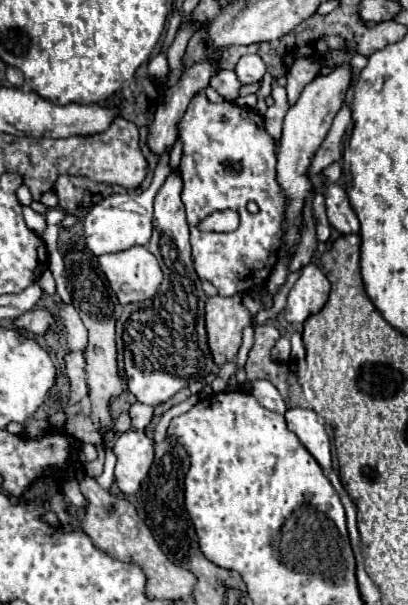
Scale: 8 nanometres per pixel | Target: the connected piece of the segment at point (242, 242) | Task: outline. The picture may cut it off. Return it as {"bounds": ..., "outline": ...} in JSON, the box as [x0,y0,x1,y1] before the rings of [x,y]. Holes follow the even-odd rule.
{"bounds":[180,93,284,297],"outline":[[[198,93],[180,121],[180,139],[184,143],[180,161],[180,173],[184,179],[182,201],[190,223],[194,269],[200,281],[212,283],[218,289],[218,295],[226,297],[264,285],[278,261],[284,215],[284,195],[278,187],[274,169],[278,143],[264,129],[264,117],[230,101],[210,103],[206,95]],[[220,117],[226,117],[226,121],[220,121]],[[248,201],[258,203],[258,215],[246,211]],[[224,209],[238,211],[240,227],[236,231],[204,233],[198,229],[198,221]]]}

